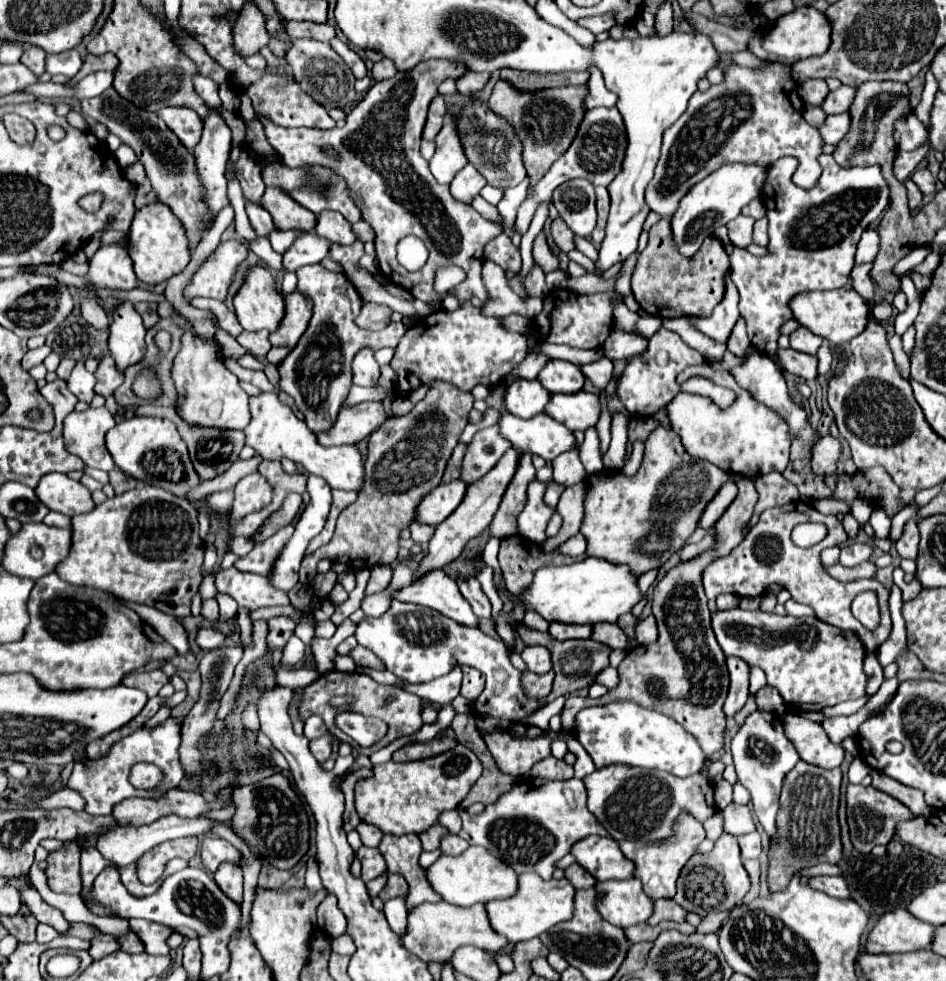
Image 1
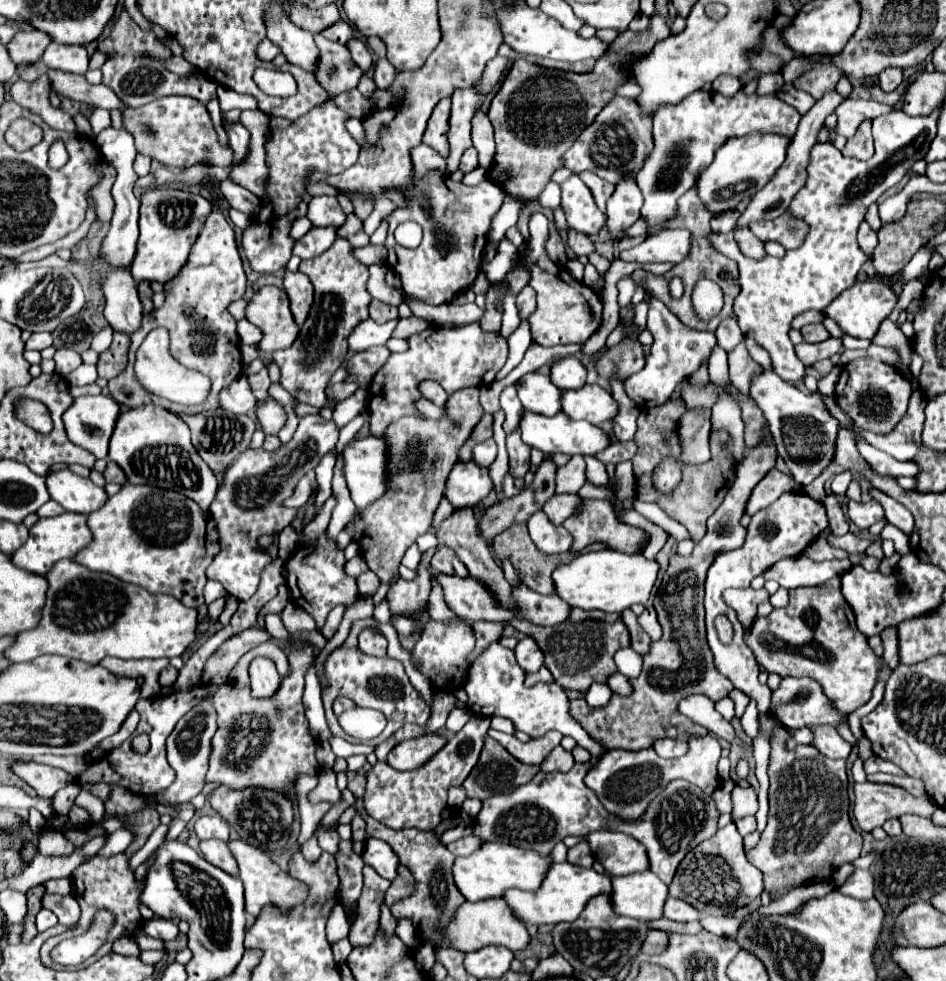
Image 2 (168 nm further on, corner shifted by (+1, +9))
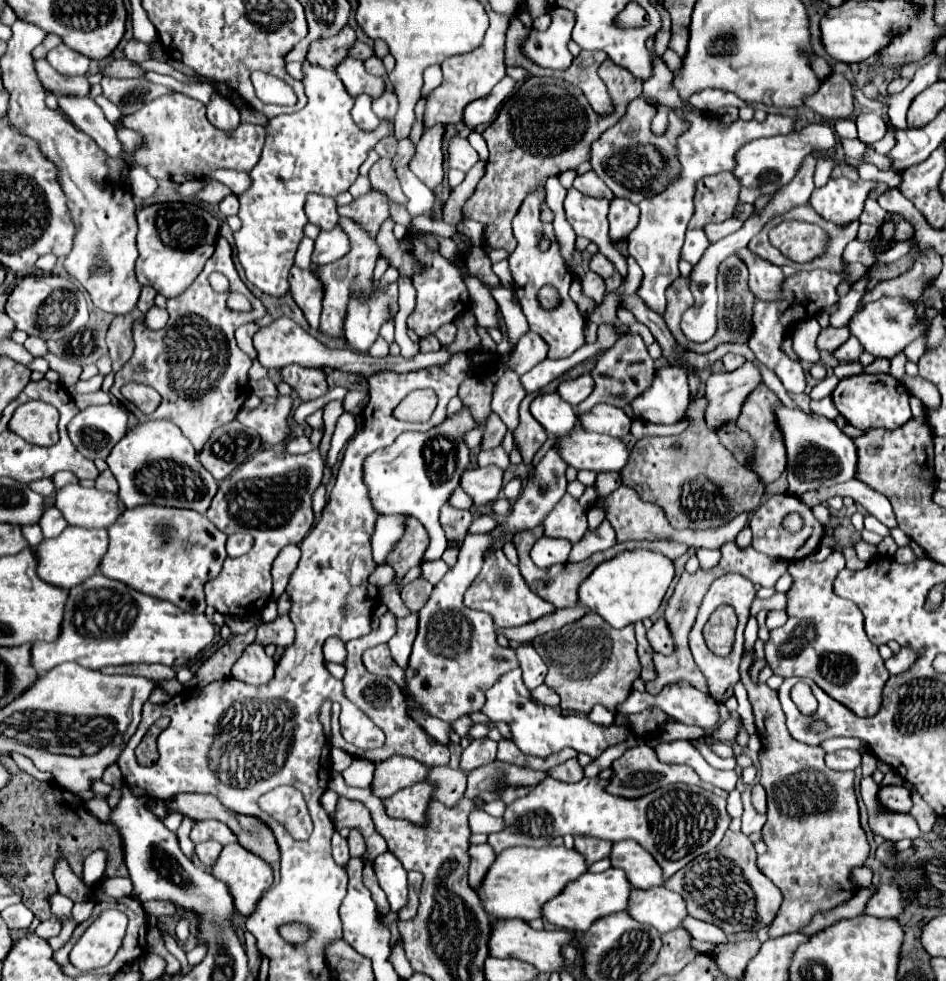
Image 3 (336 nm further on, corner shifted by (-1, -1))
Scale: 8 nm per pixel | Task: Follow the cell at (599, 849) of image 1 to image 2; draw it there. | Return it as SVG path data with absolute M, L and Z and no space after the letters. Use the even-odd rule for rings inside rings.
M593 831L587 835L593 857L605 867L609 875L629 875L649 869L645 847L625 833Z

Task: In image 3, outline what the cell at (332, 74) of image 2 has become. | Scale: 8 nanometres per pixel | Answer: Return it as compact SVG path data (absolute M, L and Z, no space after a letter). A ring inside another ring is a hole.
M353 57L343 59L337 69L337 75L343 81L347 93L351 93L351 97L367 93L371 99L377 99L385 93L385 81L381 77L367 73L363 67L363 61L359 59L353 59Z

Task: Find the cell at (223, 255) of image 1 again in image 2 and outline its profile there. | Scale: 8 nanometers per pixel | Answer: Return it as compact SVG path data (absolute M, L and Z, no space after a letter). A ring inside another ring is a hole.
M209 177L201 187L209 193L209 201L211 201L211 213L207 215L193 247L191 247L191 255L185 263L185 267L171 279L165 283L165 305L161 309L155 309L151 315L143 317L141 329L137 333L133 333L131 337L131 347L129 347L129 363L127 369L113 377L109 381L109 395L125 407L141 407L141 405L161 405L169 411L181 411L185 413L185 407L181 409L177 403L171 403L167 399L149 395L135 379L133 375L133 361L135 361L135 351L139 349L139 345L143 343L143 339L147 337L147 333L153 327L167 327L171 333L171 355L185 367L195 369L203 375L207 375L211 379L211 391L209 397L203 405L195 405L193 413L201 413L201 411L209 411L209 409L217 409L219 407L219 391L223 387L227 387L233 379L237 379L243 373L243 365L241 365L241 351L239 351L239 339L237 339L237 331L235 331L235 319L227 313L227 305L235 299L241 299L247 287L247 279L245 279L245 269L243 269L243 261L239 255L239 247L237 247L237 239L235 239L235 231L229 227L227 219L223 217L221 209L219 209L219 195L215 193L215 185L217 179ZM183 293L189 295L191 303L183 301Z

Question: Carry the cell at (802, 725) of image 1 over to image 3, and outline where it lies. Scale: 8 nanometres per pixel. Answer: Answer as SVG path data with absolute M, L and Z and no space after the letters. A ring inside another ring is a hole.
M841 749L835 753L827 753L825 761L827 761L827 767L833 771L853 771L855 767L861 765L861 753L851 749Z

